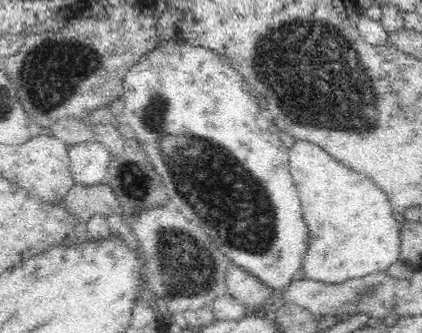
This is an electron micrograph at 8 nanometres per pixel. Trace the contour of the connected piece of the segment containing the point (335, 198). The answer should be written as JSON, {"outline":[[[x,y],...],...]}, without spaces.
{"outline":[[[295,140],[289,152],[289,166],[309,226],[303,278],[341,284],[349,279],[385,272],[399,261],[401,227],[395,220],[387,194],[371,178],[339,164],[319,146],[303,140]]]}

